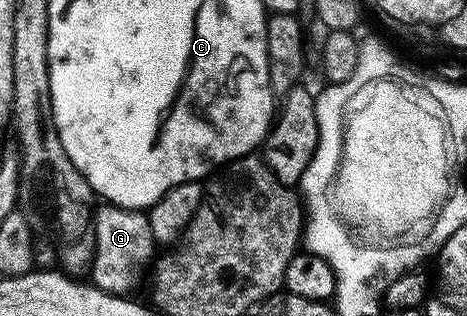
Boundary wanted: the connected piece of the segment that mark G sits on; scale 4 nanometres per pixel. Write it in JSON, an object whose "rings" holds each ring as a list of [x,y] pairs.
{"rings":[[[100,205],[94,211],[94,250],[90,264],[91,282],[102,291],[123,296],[129,289],[138,267],[149,266],[152,250],[158,243],[150,229],[147,214],[140,209]]]}

